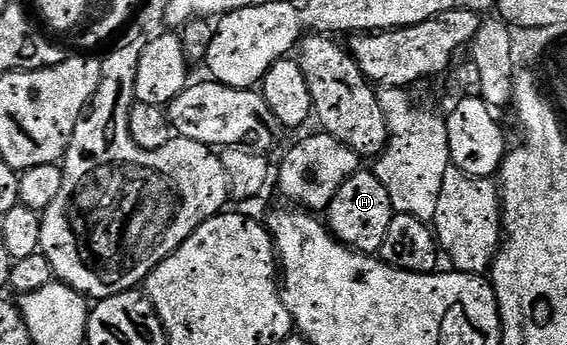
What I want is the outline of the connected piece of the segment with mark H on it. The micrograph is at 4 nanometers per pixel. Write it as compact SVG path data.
M359 171L331 199L327 210L327 224L330 233L348 249L370 255L380 254L383 239L387 239L387 227L391 227L394 210L391 195L373 171Z

